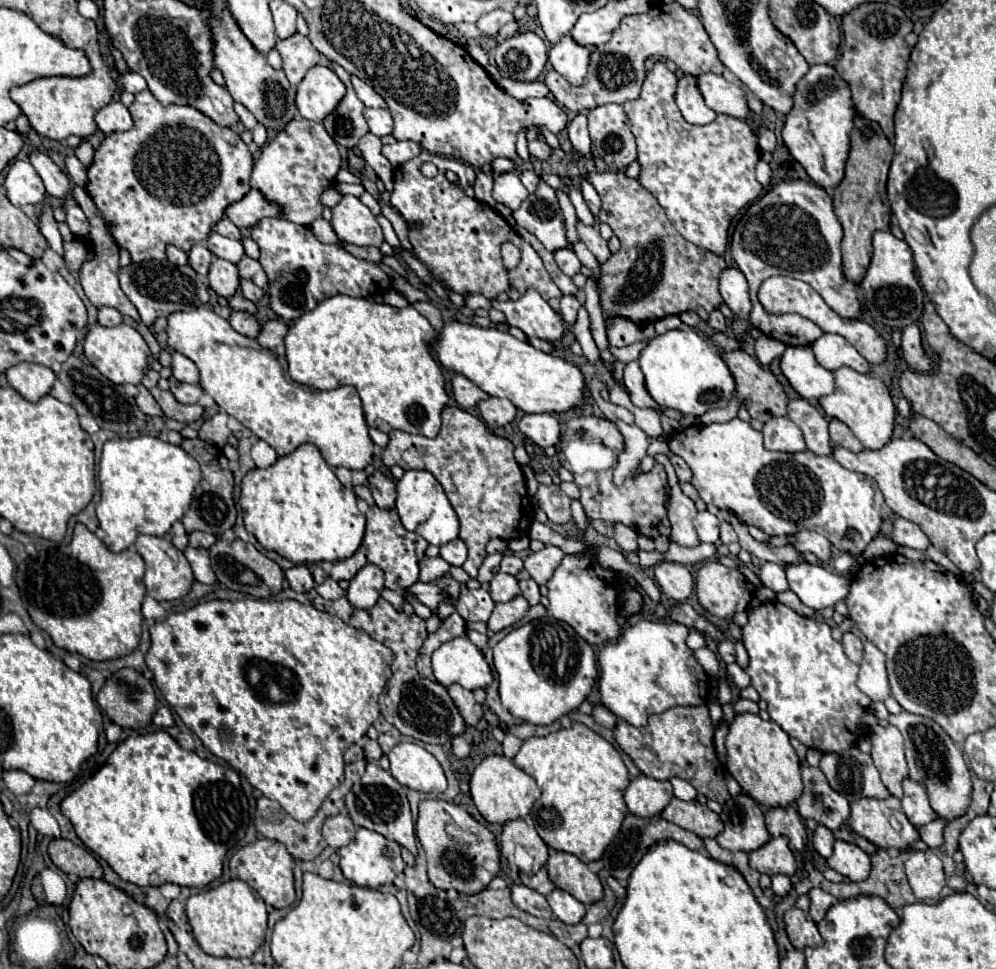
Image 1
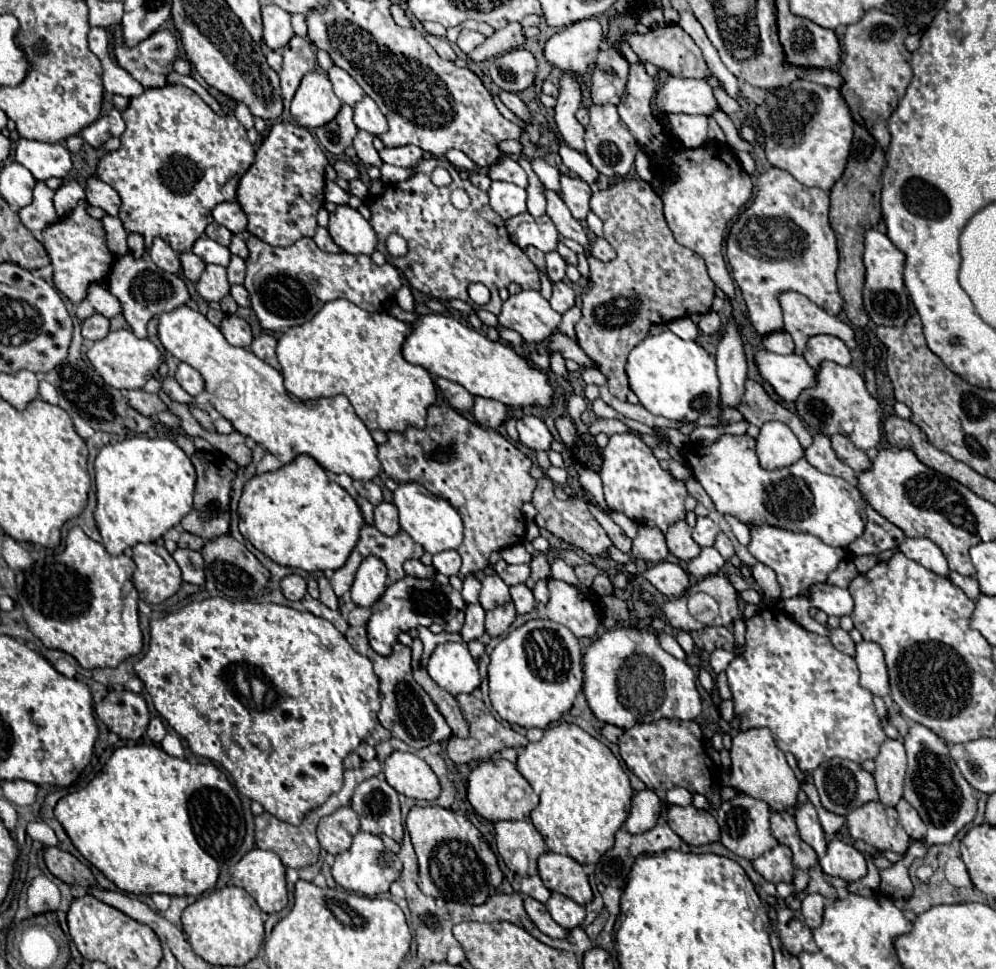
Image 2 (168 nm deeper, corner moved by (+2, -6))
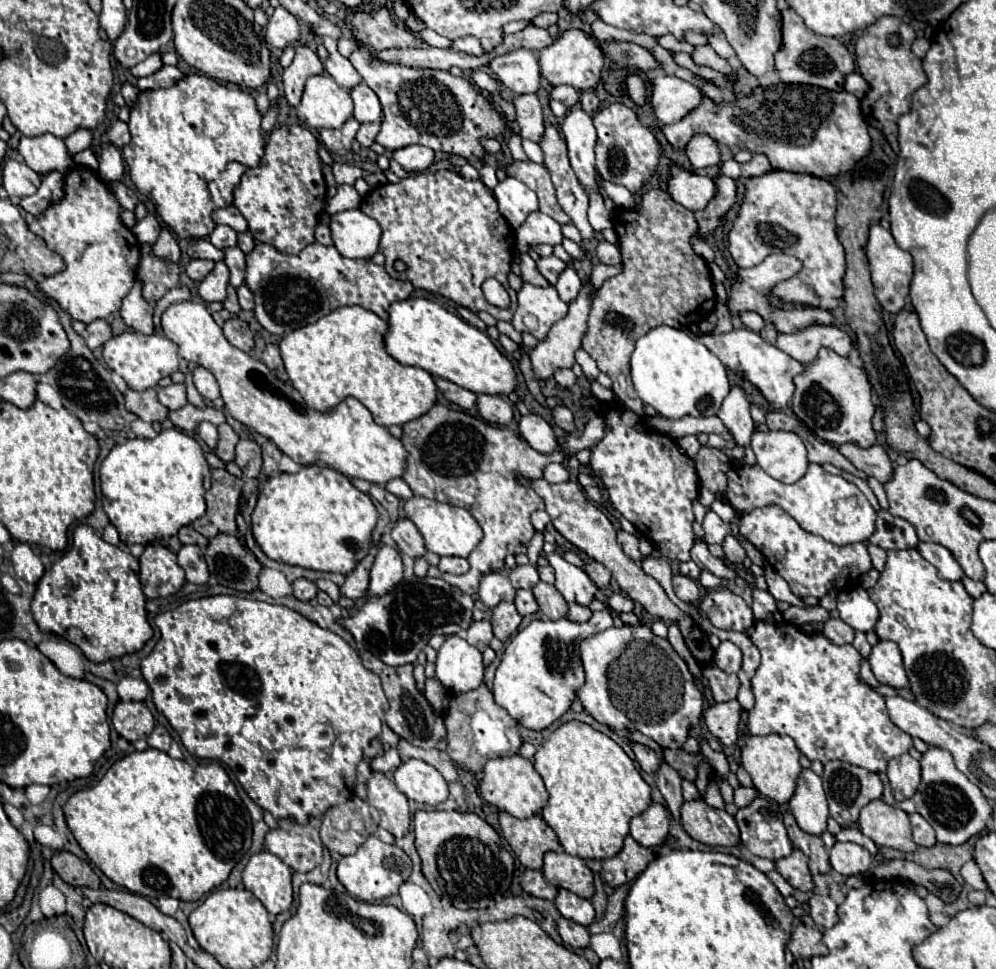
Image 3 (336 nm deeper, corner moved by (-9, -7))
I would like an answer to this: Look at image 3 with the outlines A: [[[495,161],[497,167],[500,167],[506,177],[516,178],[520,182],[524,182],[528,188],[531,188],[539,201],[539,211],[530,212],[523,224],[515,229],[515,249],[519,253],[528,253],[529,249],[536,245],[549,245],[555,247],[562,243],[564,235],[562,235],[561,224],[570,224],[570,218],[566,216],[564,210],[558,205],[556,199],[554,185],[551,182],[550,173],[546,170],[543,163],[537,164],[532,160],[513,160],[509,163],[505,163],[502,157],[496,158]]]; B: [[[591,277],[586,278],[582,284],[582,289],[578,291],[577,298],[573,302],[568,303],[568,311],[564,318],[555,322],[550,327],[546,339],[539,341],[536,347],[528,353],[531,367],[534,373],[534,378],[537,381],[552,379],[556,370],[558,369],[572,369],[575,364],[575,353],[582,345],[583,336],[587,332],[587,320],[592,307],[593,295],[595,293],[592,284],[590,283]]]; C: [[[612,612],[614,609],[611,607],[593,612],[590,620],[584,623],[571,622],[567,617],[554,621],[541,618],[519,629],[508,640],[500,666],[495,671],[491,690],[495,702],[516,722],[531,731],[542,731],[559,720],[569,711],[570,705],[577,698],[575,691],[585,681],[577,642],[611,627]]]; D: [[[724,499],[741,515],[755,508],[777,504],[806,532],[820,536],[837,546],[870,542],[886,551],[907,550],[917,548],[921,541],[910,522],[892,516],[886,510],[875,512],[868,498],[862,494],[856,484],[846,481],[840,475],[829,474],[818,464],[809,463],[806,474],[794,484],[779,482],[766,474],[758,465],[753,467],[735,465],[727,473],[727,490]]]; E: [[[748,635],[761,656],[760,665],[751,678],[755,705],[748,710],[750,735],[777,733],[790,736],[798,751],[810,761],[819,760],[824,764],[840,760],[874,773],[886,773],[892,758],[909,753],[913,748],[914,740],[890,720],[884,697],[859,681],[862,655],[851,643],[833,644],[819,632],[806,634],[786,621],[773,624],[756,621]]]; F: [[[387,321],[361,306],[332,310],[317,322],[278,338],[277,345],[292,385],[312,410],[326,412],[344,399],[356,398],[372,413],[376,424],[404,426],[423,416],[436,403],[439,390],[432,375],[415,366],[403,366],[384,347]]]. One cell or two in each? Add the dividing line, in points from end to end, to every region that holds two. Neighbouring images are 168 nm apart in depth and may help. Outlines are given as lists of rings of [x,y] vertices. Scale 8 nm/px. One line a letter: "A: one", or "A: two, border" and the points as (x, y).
A: two, border (538, 211), (553, 217), (560, 224)
B: one
C: one
D: two, border (877, 512), (873, 532), (868, 538), (869, 541)
E: one
F: one

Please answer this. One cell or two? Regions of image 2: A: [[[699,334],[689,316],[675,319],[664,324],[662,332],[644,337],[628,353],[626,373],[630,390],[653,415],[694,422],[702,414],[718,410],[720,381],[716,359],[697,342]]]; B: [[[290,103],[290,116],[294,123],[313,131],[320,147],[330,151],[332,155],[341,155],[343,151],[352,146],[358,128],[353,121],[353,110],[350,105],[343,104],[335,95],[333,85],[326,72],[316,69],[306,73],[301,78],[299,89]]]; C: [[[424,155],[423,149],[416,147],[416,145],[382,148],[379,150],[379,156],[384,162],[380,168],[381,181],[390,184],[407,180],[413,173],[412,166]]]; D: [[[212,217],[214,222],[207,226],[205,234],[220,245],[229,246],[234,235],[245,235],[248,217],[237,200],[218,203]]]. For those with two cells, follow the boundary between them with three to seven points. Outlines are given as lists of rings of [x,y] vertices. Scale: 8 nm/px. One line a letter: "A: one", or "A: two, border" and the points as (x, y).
A: two, border (663, 328), (666, 327), (682, 338), (694, 339), (696, 341)
B: two, border (344, 104), (331, 120), (318, 126), (313, 131)
C: two, border (384, 164), (395, 164), (411, 168)
D: two, border (214, 222), (226, 226), (234, 234)

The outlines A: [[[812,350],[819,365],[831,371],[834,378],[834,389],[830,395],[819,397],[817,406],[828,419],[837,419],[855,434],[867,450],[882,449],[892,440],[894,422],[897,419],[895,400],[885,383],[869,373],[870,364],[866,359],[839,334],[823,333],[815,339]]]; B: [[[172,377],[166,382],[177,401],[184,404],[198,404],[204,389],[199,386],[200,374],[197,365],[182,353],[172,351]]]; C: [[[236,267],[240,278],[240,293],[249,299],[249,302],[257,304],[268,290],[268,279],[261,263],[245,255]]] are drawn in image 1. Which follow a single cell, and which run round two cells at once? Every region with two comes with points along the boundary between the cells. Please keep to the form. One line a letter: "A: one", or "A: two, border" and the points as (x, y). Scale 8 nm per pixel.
A: two, border (831, 371), (838, 366), (845, 365), (867, 374)
B: two, border (172, 376), (183, 382), (198, 384)
C: two, border (240, 279), (247, 278), (252, 280), (265, 292)

